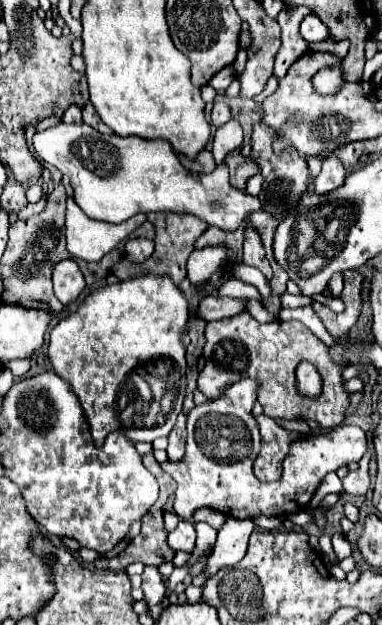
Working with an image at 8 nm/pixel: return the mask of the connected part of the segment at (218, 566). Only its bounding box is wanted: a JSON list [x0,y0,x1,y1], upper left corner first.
[192,518,254,586]

